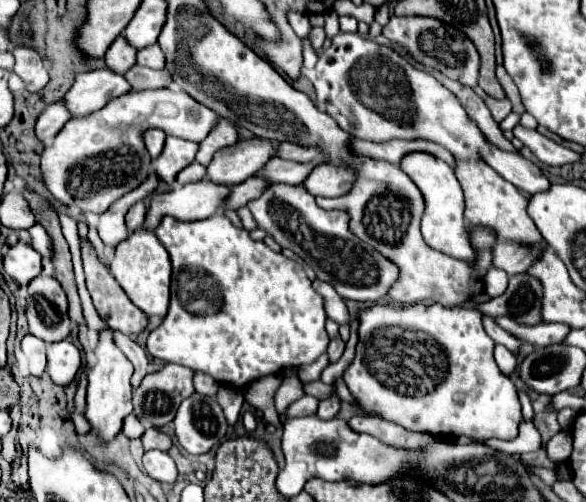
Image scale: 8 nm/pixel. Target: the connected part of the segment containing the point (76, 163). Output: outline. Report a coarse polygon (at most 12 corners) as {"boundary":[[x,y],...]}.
{"boundary":[[136,91],[70,119],[44,147],[62,205],[104,213],[150,175],[142,131],[200,143],[216,113]]}

